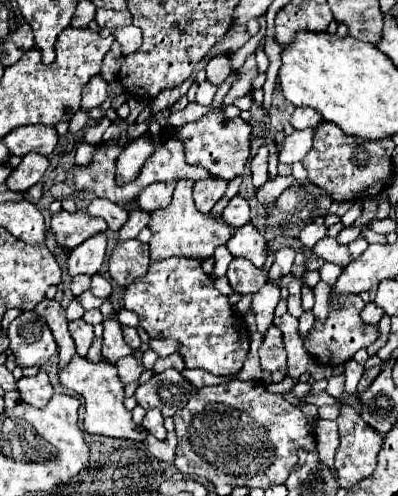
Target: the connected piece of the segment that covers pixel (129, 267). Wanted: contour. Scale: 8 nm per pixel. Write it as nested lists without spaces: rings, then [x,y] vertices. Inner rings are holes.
[[[129,239],[113,249],[113,255],[109,259],[109,275],[117,285],[125,289],[137,277],[143,277],[147,273],[149,263],[149,247],[137,239]]]

